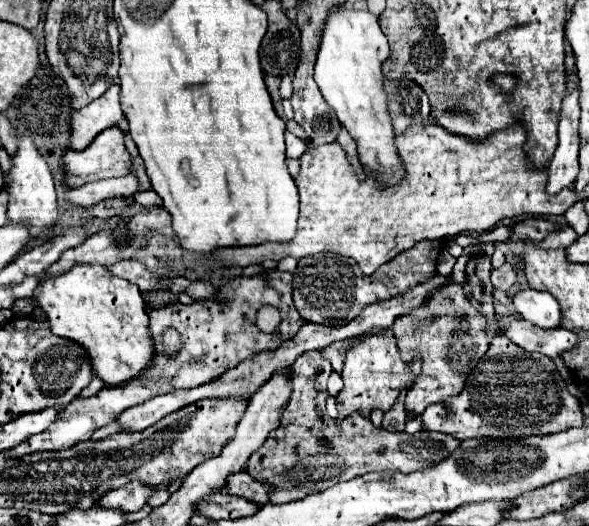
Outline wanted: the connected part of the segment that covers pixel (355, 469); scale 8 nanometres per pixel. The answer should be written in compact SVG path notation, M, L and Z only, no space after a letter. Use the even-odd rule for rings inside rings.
M310 350L294 362L294 376L292 376L294 392L292 392L292 398L290 398L284 414L282 414L280 428L272 430L268 434L266 442L262 444L262 448L256 450L252 454L252 458L248 460L248 472L252 472L252 476L256 476L258 480L266 480L274 488L306 486L306 488L312 488L312 490L324 490L324 488L334 486L336 482L352 480L352 478L368 474L368 472L394 470L394 472L408 474L408 472L414 472L414 470L430 468L458 448L458 440L448 436L448 434L426 432L426 430L416 432L416 434L392 434L392 432L386 432L382 428L376 428L368 418L362 418L362 416L348 418L346 422L342 422L342 432L338 432L336 422L328 416L325 407L326 399L329 396L327 382L330 372L332 372L330 362L326 358L322 358L320 350Z

